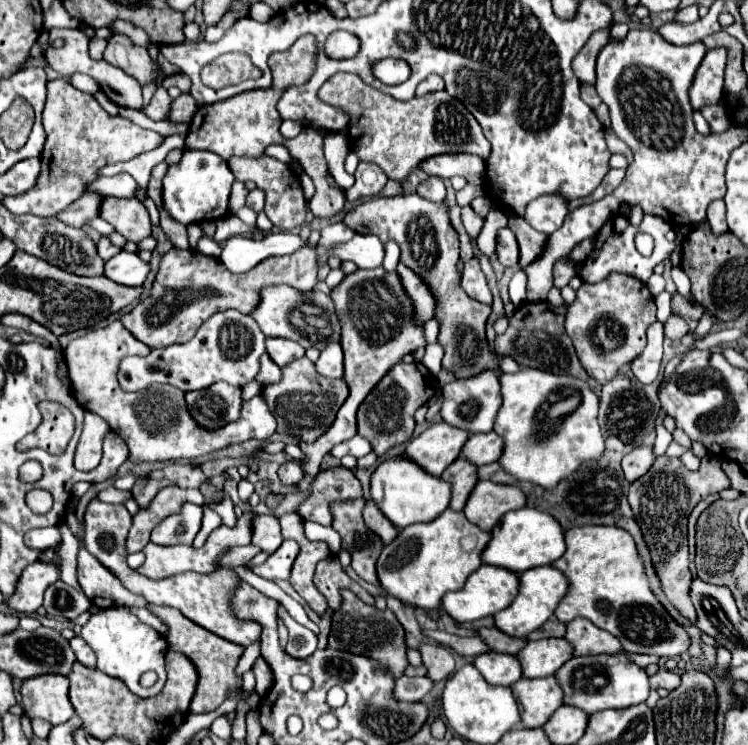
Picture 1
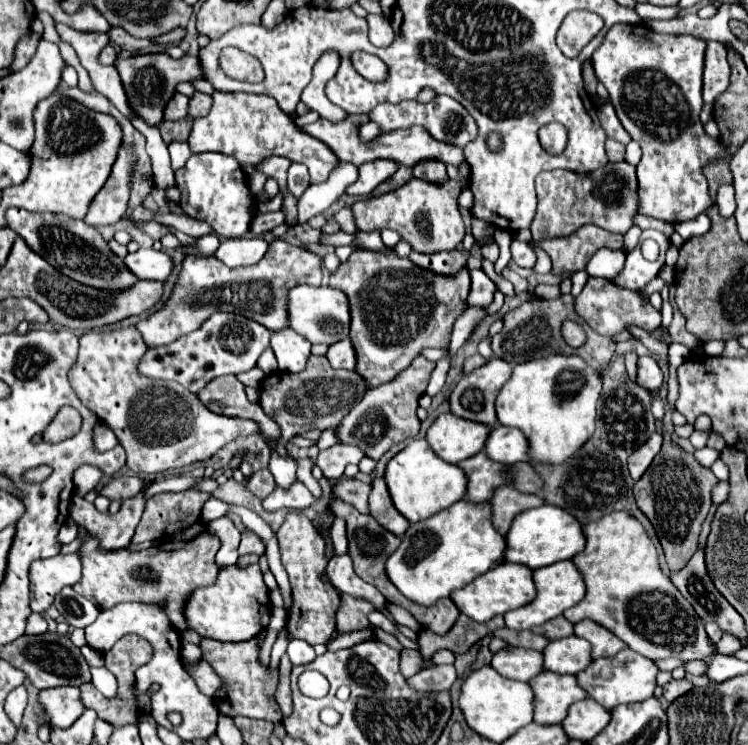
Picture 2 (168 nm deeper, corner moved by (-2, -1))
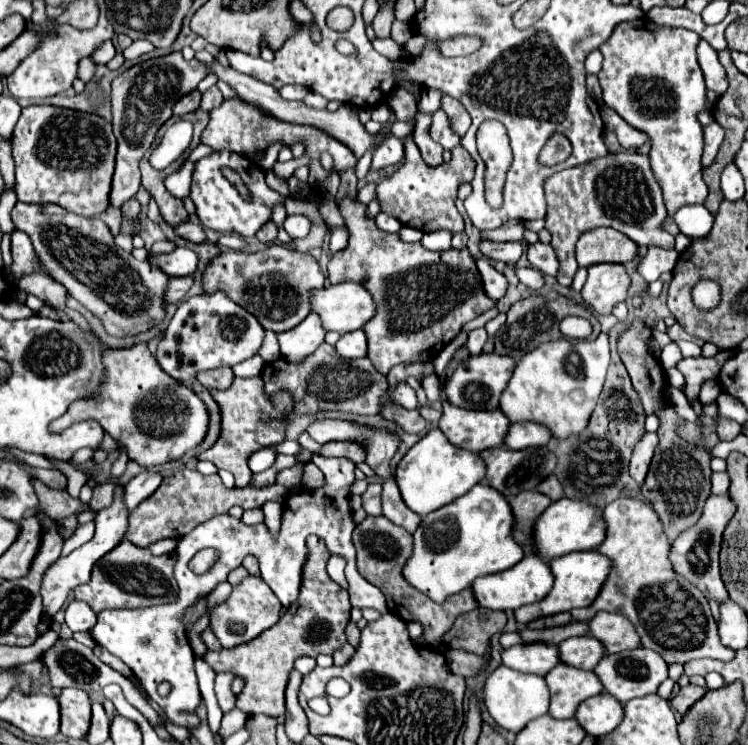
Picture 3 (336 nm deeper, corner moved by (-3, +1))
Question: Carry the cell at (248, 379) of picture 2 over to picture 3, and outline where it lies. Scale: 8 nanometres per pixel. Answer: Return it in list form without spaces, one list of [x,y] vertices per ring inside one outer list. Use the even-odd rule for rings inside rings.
[[[254,355],[254,357],[250,357],[250,359],[246,359],[246,361],[238,363],[238,365],[234,365],[232,371],[238,377],[254,377],[254,375],[260,375],[262,367],[264,367],[264,359],[260,359],[260,355]]]

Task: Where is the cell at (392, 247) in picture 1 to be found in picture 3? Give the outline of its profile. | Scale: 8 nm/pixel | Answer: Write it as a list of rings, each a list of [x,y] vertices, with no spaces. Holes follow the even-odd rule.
[[[380,211],[376,215],[376,225],[382,229],[382,231],[388,231],[388,233],[394,233],[394,231],[400,231],[402,225],[398,223],[398,219],[394,219],[392,215],[386,215],[384,211]]]

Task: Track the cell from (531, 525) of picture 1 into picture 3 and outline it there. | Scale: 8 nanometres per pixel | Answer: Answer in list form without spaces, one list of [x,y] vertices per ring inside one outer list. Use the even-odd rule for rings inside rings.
[[[562,497],[554,501],[534,525],[534,551],[542,557],[560,557],[572,551],[596,549],[606,539],[606,523],[602,509],[592,507],[590,503],[580,503],[576,499]]]

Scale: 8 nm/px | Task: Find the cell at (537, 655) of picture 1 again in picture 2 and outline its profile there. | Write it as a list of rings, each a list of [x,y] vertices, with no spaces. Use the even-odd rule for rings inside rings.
[[[575,635],[551,641],[543,649],[543,667],[553,673],[579,673],[591,663],[591,645]]]

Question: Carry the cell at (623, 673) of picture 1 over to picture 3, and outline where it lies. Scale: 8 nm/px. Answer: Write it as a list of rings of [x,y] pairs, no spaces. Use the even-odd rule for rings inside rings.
[[[638,647],[632,651],[622,651],[616,655],[606,655],[594,671],[600,677],[604,691],[614,695],[620,703],[626,703],[634,697],[644,697],[648,693],[656,693],[658,685],[664,679],[668,679],[668,663],[656,651],[644,649],[644,647]]]

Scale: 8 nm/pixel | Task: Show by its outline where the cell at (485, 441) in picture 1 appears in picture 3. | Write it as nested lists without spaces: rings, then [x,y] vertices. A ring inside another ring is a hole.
[[[514,423],[510,425],[508,437],[506,437],[506,447],[512,449],[526,449],[526,447],[542,447],[552,439],[548,435],[546,427],[540,427],[540,423]]]

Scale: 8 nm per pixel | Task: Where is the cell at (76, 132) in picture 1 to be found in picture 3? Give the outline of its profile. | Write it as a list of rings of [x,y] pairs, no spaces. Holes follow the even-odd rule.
[[[30,105],[12,133],[16,195],[24,203],[56,203],[70,213],[96,217],[110,207],[116,157],[112,125],[98,115],[52,105]]]

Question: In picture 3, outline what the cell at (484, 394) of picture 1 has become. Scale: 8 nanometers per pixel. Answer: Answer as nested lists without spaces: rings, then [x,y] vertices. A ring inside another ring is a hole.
[[[496,353],[470,355],[456,367],[452,377],[444,383],[444,393],[452,405],[462,407],[462,409],[476,409],[476,411],[496,409],[498,399],[500,399],[504,387],[508,385],[514,367],[516,367],[516,361],[508,359],[506,355],[496,355]]]

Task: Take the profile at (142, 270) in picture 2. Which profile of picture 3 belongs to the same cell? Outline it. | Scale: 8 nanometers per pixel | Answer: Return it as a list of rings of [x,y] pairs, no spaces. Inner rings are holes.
[[[178,247],[168,255],[150,255],[150,263],[158,265],[164,273],[170,277],[182,277],[182,275],[192,275],[198,269],[198,255],[192,249]]]

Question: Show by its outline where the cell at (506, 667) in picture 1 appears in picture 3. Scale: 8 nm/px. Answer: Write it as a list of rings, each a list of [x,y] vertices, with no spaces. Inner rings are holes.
[[[520,643],[504,649],[502,663],[522,673],[546,675],[560,663],[560,653],[556,645],[546,643]]]

